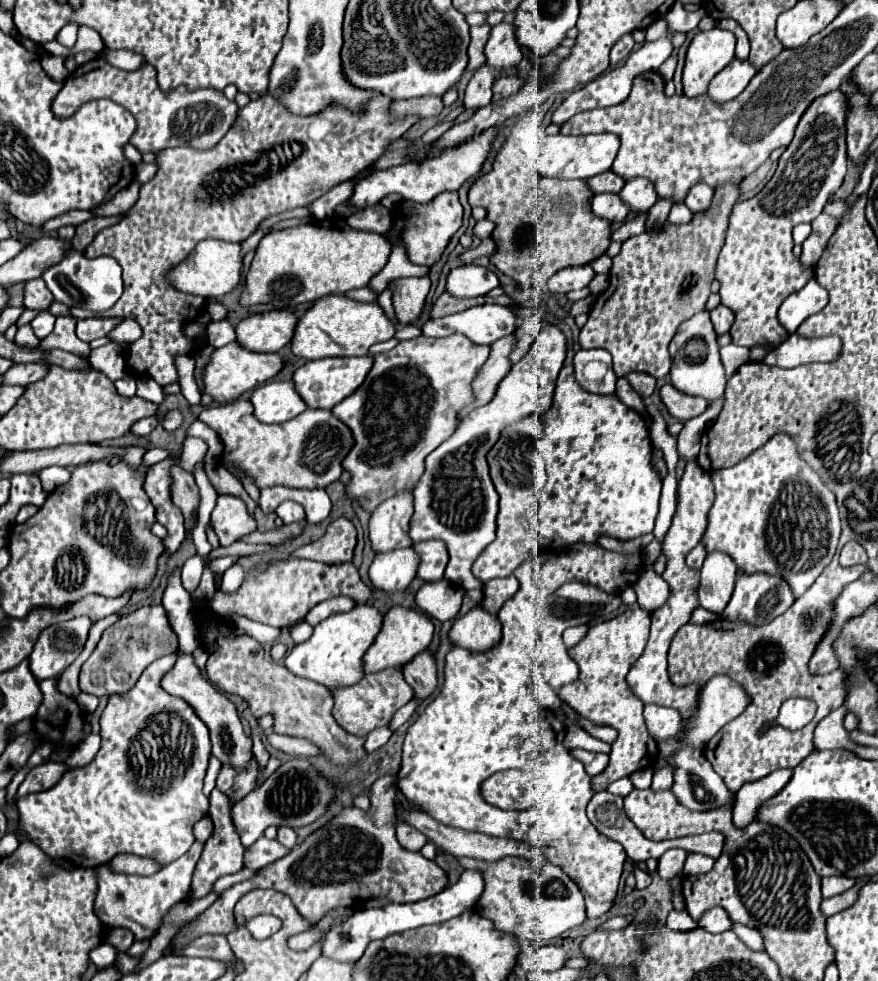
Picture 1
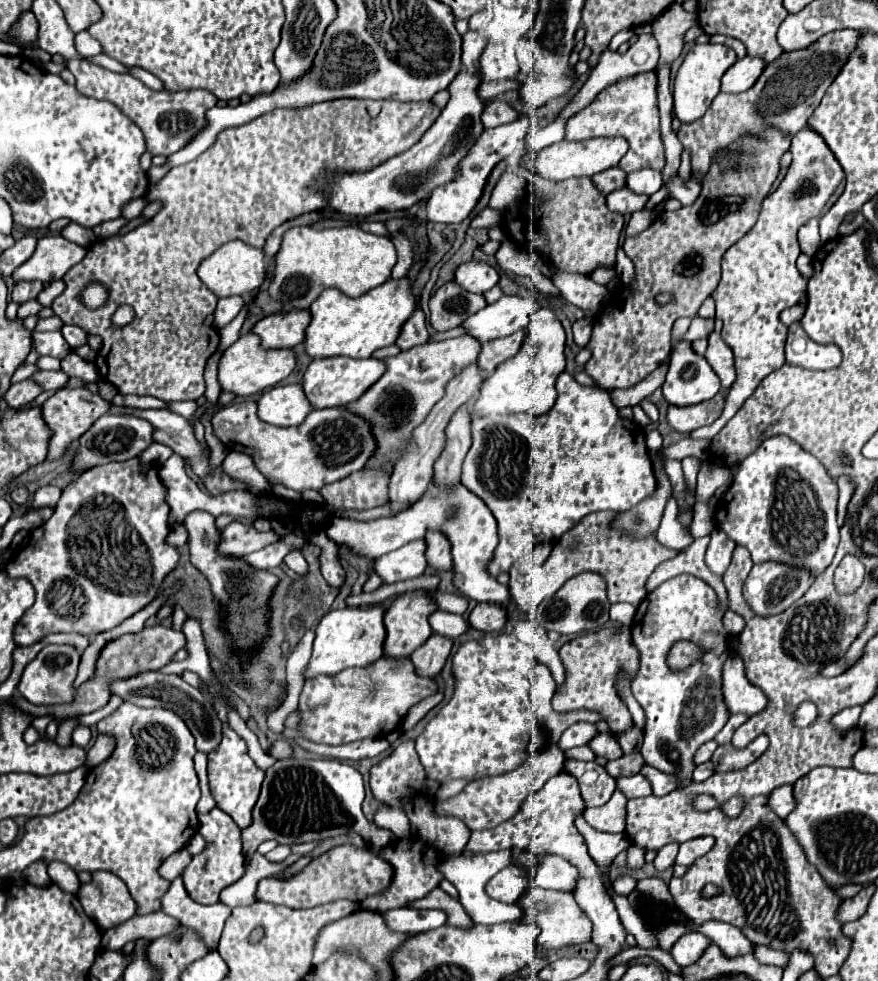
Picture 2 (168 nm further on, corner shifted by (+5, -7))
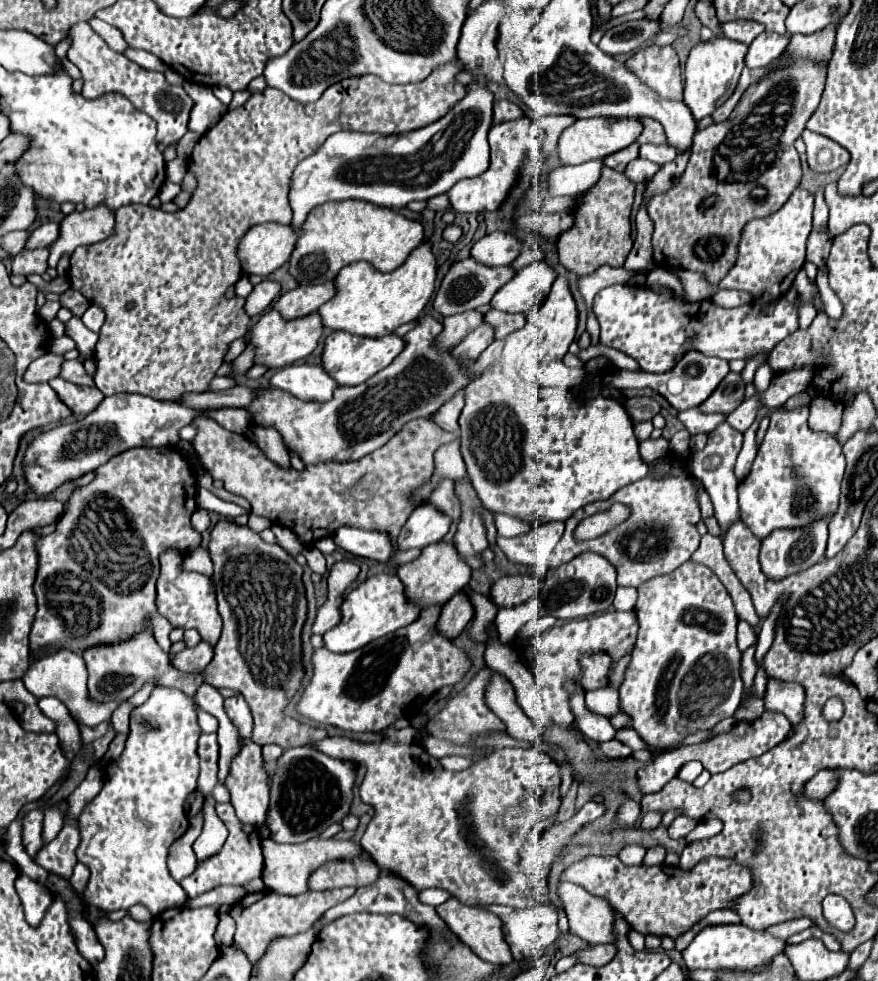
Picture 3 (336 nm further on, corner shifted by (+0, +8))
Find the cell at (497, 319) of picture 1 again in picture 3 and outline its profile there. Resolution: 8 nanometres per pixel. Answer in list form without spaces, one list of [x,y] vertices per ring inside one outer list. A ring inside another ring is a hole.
[[[545,261],[531,263],[517,271],[515,277],[493,295],[491,307],[505,313],[527,314],[532,306],[545,301],[553,281],[555,271]]]

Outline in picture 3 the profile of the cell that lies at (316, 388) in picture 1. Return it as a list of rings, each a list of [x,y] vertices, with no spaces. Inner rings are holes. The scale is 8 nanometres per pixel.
[[[331,333],[325,339],[321,363],[329,377],[335,379],[337,385],[359,385],[391,365],[391,361],[403,351],[403,339],[397,335],[387,335],[379,339],[367,339],[367,337],[355,337],[351,333]]]

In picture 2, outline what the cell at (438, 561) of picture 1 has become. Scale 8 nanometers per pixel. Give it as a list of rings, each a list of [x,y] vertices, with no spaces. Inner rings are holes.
[[[438,530],[426,532],[426,558],[432,568],[438,572],[452,568],[452,556],[450,556],[450,540],[446,540],[446,534]]]

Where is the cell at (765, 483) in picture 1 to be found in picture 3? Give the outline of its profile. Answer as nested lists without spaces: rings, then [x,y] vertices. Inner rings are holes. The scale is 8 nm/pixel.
[[[807,407],[795,411],[773,411],[753,467],[737,487],[741,521],[761,541],[775,529],[801,529],[819,521],[819,517],[829,519],[839,507],[845,473],[841,445],[829,433],[809,429],[807,417]]]

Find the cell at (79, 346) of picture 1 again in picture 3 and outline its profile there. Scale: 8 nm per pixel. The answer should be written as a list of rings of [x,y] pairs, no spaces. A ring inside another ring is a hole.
[[[47,301],[47,303],[39,309],[39,317],[41,317],[45,323],[49,323],[51,319],[55,319],[55,315],[57,315],[59,309],[61,309],[59,301]]]

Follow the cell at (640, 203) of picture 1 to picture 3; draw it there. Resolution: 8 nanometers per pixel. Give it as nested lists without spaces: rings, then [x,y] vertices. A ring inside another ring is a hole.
[[[641,145],[641,151],[639,151],[639,157],[647,159],[647,161],[653,161],[657,165],[667,165],[671,163],[675,157],[677,157],[677,151],[671,147],[671,145]]]

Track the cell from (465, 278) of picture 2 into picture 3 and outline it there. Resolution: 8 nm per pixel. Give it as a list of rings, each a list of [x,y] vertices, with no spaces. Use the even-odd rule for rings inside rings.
[[[491,233],[479,239],[471,247],[471,257],[481,265],[501,267],[515,261],[515,257],[519,255],[519,249],[521,249],[521,243],[517,237],[509,233]]]

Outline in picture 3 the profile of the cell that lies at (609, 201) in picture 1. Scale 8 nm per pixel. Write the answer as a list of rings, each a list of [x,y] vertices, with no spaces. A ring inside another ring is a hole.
[[[635,159],[627,165],[625,175],[629,181],[639,185],[639,183],[647,183],[657,171],[659,171],[659,165],[653,165],[651,161],[645,161],[645,159]]]

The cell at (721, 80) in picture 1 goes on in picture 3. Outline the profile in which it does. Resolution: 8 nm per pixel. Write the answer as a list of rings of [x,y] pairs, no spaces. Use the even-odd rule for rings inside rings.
[[[777,33],[757,35],[749,45],[749,51],[745,57],[745,67],[755,69],[755,67],[769,65],[783,53],[783,49],[787,47],[787,41],[789,41],[787,35],[777,35]]]

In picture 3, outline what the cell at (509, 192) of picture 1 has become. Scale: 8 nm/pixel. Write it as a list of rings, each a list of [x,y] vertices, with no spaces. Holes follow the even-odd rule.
[[[603,167],[599,181],[581,195],[577,209],[573,209],[575,213],[573,227],[563,231],[557,239],[559,263],[569,271],[573,271],[575,275],[589,275],[603,265],[621,267],[633,245],[629,221],[633,193],[635,185],[631,185],[631,181],[627,181],[623,173]]]

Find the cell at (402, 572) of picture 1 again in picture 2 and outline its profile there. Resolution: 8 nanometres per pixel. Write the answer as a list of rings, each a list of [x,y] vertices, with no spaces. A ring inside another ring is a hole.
[[[424,538],[412,540],[404,544],[402,548],[382,556],[376,560],[374,570],[380,574],[384,584],[396,582],[396,580],[408,580],[424,574],[428,562],[426,562],[426,542]]]

